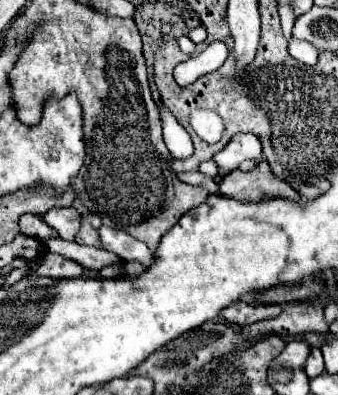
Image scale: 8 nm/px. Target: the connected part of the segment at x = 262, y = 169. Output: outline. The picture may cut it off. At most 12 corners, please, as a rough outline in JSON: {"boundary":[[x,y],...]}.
{"boundary":[[266,160],[248,172],[234,170],[220,194],[246,204],[276,196],[302,200],[274,178]]}

